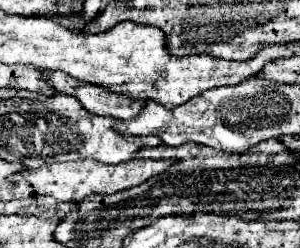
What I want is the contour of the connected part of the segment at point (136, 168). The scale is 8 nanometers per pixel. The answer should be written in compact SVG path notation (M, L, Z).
M78 160L78 162L62 162L62 164L44 164L36 170L24 170L24 178L32 184L36 194L52 196L60 202L78 202L90 194L114 194L128 190L130 186L138 186L146 182L150 176L158 176L164 172L174 160L128 160L122 164L102 164L96 160Z

